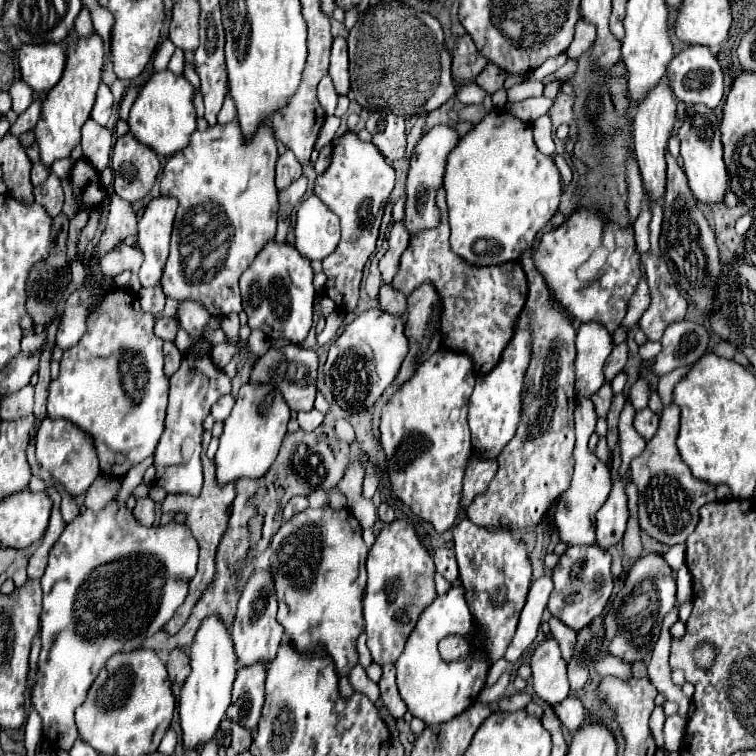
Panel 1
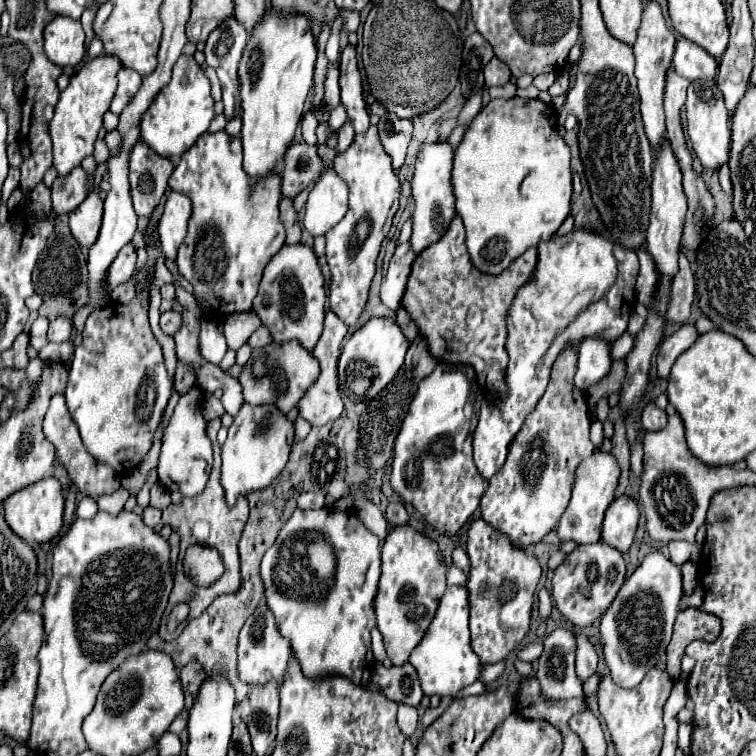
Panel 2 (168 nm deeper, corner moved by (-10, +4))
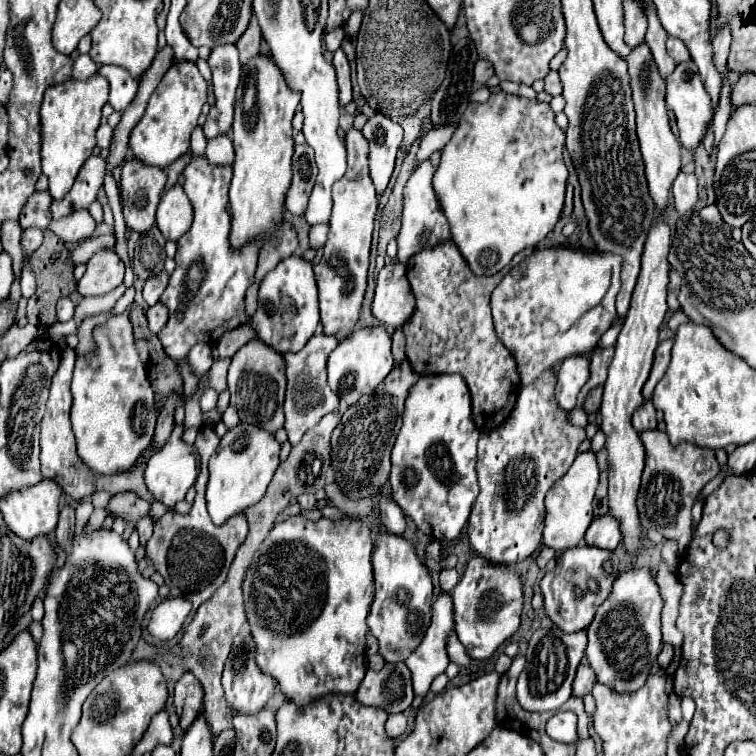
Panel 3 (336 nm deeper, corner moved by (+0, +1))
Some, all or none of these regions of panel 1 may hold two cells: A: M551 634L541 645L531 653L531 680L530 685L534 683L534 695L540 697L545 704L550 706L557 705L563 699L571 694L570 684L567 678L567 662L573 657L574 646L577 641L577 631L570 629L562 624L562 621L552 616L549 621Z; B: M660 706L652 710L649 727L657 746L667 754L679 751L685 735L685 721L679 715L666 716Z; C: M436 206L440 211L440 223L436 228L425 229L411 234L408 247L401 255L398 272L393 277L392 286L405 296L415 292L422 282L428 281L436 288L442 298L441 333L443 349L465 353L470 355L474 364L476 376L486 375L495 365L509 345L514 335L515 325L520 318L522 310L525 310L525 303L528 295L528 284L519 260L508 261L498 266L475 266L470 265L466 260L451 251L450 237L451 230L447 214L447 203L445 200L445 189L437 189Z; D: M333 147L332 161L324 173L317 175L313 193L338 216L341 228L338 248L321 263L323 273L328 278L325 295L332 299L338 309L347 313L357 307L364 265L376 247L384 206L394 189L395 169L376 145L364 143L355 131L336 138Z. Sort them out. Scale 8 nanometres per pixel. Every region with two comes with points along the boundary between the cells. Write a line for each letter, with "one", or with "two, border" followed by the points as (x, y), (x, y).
A: two, border (549, 635), (555, 640), (561, 656), (567, 661)
B: two, border (666, 716), (662, 726), (662, 747)
C: one
D: one

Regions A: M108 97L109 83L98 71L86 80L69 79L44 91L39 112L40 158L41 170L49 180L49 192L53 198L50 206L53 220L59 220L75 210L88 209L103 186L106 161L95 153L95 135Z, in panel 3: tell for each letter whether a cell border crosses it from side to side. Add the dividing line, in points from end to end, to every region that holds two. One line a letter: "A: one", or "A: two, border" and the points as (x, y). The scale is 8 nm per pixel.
A: two, border (95, 153), (91, 154), (83, 162), (65, 194), (59, 199), (53, 200)

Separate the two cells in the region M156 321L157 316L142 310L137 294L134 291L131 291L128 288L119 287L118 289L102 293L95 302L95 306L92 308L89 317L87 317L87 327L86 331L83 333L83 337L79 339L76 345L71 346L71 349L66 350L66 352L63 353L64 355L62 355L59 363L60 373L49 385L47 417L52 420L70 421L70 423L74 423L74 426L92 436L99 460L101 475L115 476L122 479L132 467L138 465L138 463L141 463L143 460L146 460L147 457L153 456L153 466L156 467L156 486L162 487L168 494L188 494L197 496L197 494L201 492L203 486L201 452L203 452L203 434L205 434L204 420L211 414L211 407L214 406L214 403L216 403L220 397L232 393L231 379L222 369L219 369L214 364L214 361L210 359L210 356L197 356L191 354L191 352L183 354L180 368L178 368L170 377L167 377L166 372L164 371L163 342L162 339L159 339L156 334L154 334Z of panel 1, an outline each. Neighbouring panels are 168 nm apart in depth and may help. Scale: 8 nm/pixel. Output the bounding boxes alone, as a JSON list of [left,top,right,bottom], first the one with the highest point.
[[47,287,169,479],[153,352,231,496]]

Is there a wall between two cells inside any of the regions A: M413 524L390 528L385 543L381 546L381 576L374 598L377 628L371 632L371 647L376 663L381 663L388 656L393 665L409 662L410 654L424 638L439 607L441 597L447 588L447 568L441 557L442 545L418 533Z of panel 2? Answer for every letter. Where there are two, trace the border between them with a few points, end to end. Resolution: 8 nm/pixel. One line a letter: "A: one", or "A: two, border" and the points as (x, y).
A: two, border (376, 628), (382, 637), (387, 655)

